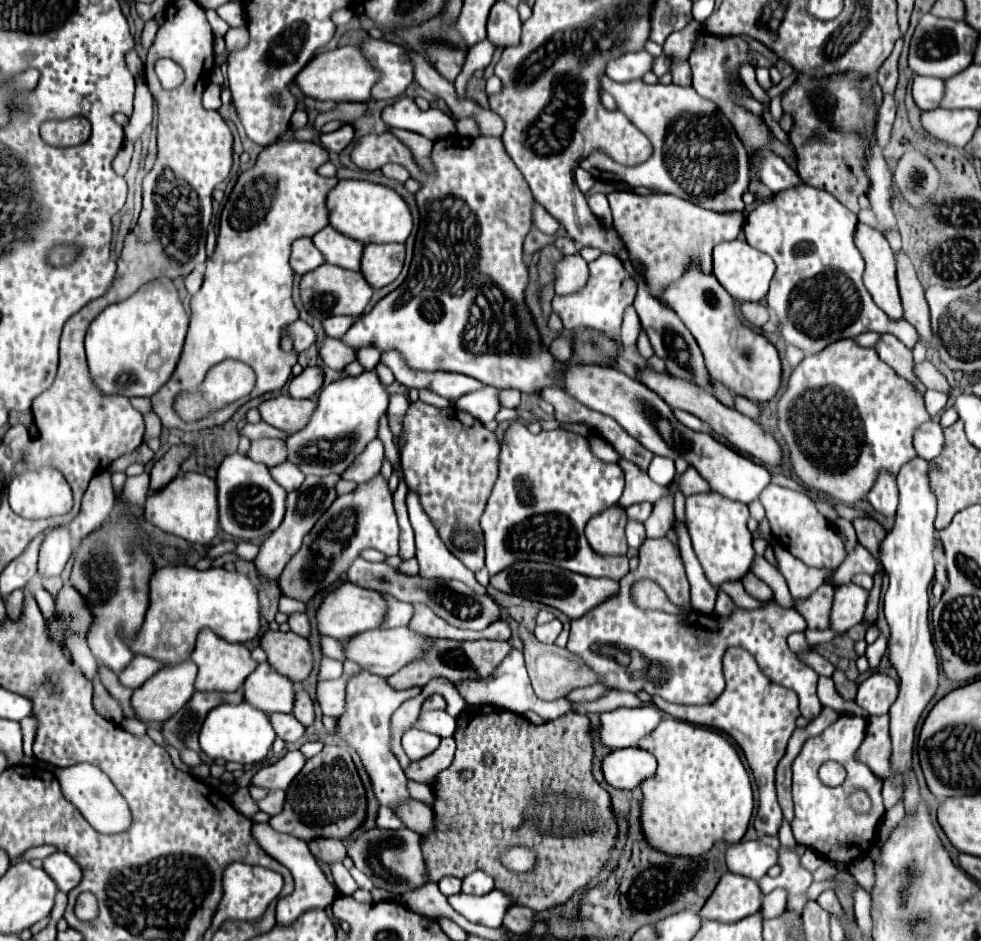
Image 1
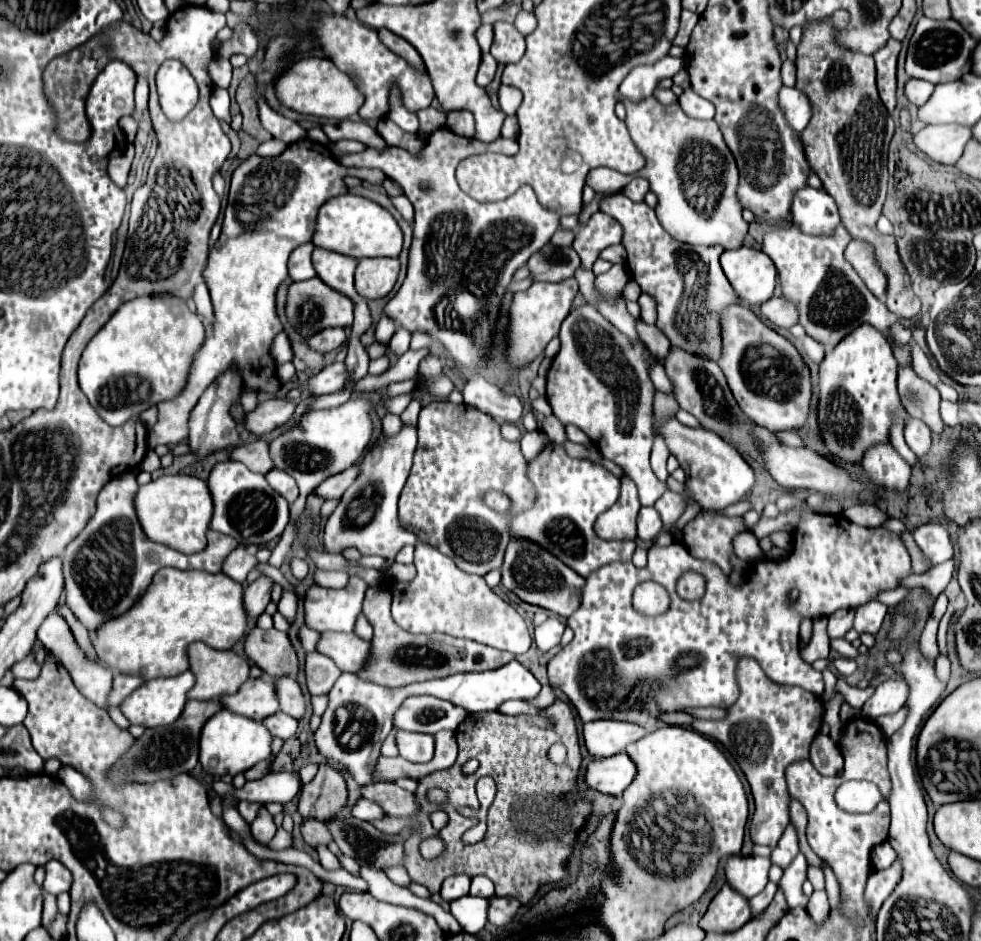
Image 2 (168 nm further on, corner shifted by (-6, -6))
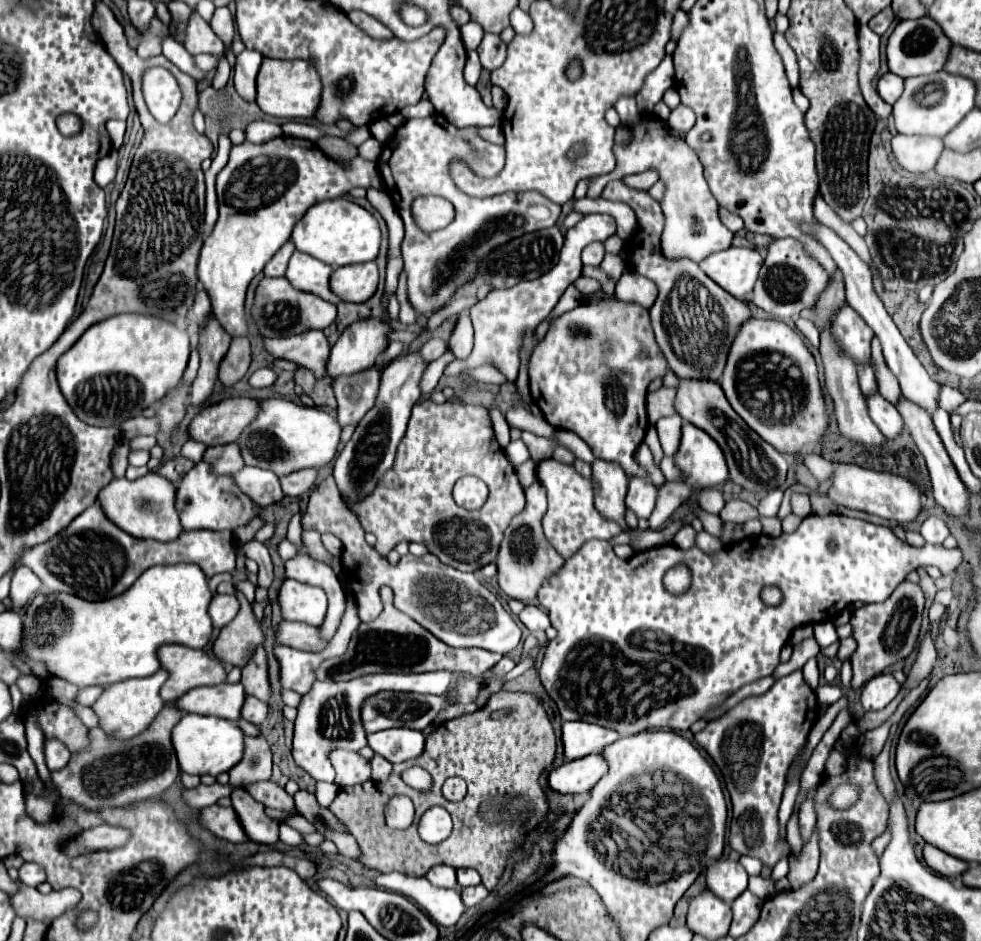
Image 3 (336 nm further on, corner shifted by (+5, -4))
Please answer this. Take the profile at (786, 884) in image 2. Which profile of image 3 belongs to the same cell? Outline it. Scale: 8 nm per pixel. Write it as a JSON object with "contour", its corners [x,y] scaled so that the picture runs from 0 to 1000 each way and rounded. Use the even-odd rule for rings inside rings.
{"contour":[[[765,932],[765,938],[762,938],[762,945],[767,949],[771,949],[775,955],[785,955],[791,951],[791,945],[789,945],[789,934],[787,932]]]}

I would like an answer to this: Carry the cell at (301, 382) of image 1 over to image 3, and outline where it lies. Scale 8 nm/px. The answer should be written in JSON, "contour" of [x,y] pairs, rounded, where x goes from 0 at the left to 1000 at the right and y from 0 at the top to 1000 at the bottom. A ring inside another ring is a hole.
{"contour":[[[371,339],[353,348],[336,373],[332,386],[334,401],[343,403],[347,399],[361,399],[379,390],[387,373],[393,369],[393,356],[396,345],[385,339]]]}

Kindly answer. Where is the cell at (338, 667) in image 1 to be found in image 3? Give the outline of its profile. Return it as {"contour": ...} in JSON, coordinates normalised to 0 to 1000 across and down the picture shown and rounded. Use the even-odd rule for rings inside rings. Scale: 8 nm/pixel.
{"contour":[[[281,685],[279,690],[285,702],[285,726],[290,732],[298,732],[306,739],[312,739],[322,724],[322,713],[332,700],[326,694],[314,694],[298,690],[292,685]]]}

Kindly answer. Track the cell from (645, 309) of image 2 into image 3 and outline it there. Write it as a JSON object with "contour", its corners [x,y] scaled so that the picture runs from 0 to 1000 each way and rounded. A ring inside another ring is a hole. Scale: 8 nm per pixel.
{"contour":[[[636,288],[628,303],[628,318],[638,320],[638,322],[650,322],[656,328],[663,328],[665,322],[669,320],[669,303],[663,296],[656,296],[654,292],[644,292],[644,288]]]}

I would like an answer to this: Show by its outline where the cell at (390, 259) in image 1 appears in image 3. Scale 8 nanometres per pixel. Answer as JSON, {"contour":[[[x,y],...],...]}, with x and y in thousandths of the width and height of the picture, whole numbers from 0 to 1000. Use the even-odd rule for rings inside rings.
{"contour":[[[381,277],[351,282],[338,290],[338,309],[347,313],[349,320],[371,322],[385,305],[385,284]]]}

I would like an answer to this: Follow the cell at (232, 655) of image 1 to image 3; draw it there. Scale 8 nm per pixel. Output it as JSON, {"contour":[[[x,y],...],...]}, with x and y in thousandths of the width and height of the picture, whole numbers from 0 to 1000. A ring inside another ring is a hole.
{"contour":[[[167,685],[165,692],[161,692],[161,700],[173,715],[171,726],[167,726],[167,734],[163,734],[169,747],[181,745],[198,730],[224,728],[230,724],[230,709],[226,707],[226,702],[206,690]]]}

